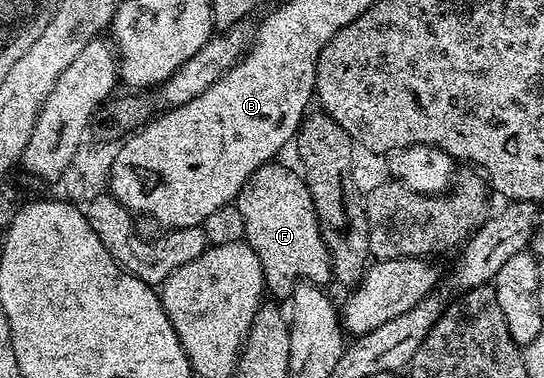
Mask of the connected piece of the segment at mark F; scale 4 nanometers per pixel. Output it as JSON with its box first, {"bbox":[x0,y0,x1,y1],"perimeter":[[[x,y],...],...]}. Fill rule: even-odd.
{"bbox":[235,163,333,301],"perimeter":[[[277,163],[259,166],[259,170],[247,178],[235,203],[239,214],[243,214],[244,243],[255,250],[263,266],[268,295],[278,296],[273,297],[278,301],[288,301],[302,282],[328,285],[333,274],[333,261],[329,258],[321,223],[304,175]]]}

